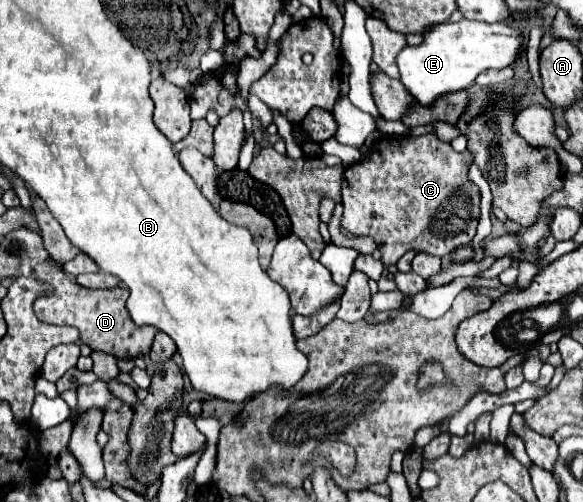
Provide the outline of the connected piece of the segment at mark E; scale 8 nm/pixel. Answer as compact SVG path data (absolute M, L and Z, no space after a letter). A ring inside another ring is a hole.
M461 19L457 23L439 23L431 31L423 33L423 43L419 47L405 47L399 57L399 73L405 89L421 103L431 105L439 95L449 91L467 89L479 73L487 69L505 69L511 67L525 47L525 35L505 23L483 23Z

